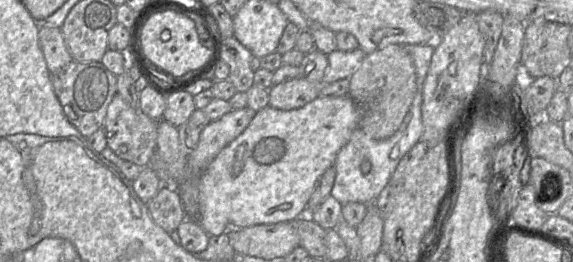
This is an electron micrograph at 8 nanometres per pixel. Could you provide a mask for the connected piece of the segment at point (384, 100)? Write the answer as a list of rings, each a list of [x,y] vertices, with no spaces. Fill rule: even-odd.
[[[391,44],[367,54],[360,68],[350,77],[349,97],[359,113],[359,127],[370,138],[381,141],[391,137],[400,127],[416,92],[413,60],[403,45]]]

